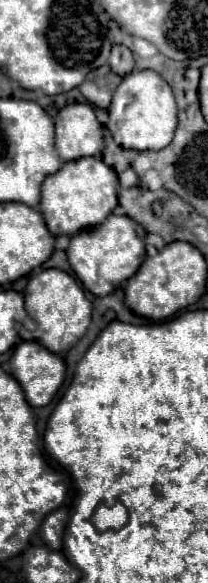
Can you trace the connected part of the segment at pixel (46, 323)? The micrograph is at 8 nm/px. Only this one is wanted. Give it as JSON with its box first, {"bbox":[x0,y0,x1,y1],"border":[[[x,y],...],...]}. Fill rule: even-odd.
{"bbox":[18,268,92,354],"border":[[[56,268],[40,270],[38,274],[34,274],[24,290],[24,300],[26,300],[26,314],[34,322],[34,326],[32,328],[20,326],[18,334],[24,340],[48,346],[48,350],[52,350],[54,354],[68,352],[86,334],[92,320],[92,304],[84,296],[84,290],[70,274]]]}

